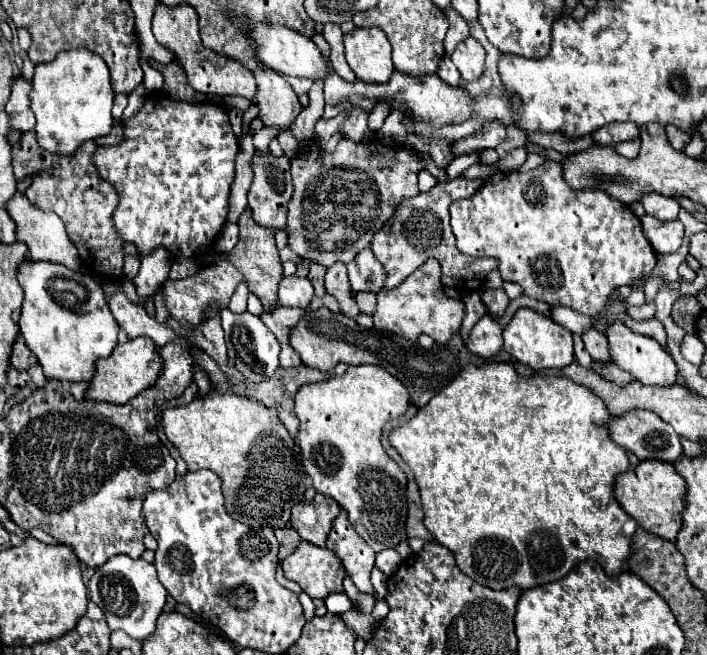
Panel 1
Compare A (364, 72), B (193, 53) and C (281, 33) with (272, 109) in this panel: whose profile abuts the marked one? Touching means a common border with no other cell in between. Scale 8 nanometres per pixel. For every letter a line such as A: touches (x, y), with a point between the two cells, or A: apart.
A: apart
B: touches (256, 86)
C: touches (273, 69)

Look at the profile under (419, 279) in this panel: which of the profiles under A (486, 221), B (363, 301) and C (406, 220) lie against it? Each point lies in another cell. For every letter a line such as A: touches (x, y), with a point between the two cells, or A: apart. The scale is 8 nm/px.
A: apart
B: touches (375, 304)
C: touches (417, 268)

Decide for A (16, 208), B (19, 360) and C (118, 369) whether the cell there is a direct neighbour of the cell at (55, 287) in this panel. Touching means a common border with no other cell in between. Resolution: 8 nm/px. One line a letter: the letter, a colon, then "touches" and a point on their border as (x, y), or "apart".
A: touches (57, 263)
B: touches (29, 348)
C: touches (98, 360)

